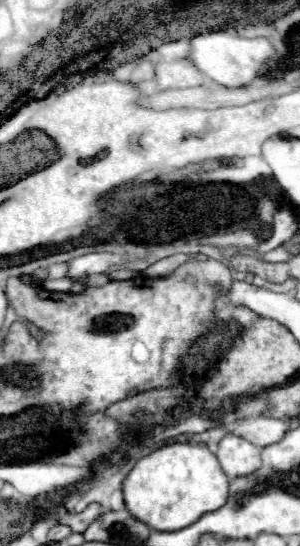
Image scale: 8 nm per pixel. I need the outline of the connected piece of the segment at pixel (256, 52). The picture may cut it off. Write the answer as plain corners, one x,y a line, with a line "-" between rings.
227,30
217,32
205,32
189,40
189,60
211,80
227,86
227,88
239,88
249,84
263,62
273,54
271,44
265,38
239,38
229,34

